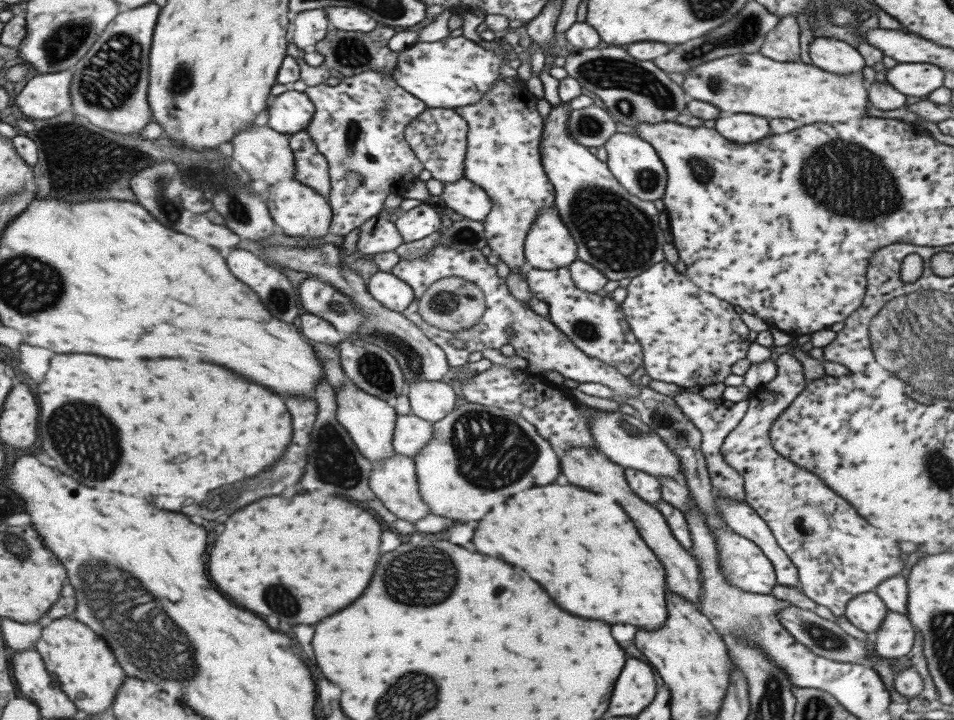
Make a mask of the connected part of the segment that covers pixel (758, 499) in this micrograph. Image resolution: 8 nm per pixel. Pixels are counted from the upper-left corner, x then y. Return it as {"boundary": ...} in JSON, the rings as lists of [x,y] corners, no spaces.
{"boundary":[[[783,353],[773,358],[776,364],[776,375],[765,384],[757,385],[748,394],[747,409],[742,419],[733,427],[733,430],[723,439],[720,453],[723,460],[732,466],[744,482],[745,502],[765,521],[775,543],[791,564],[797,569],[800,592],[815,604],[828,608],[836,617],[844,614],[845,604],[858,594],[873,591],[882,580],[890,576],[899,575],[903,562],[899,560],[899,546],[897,542],[883,536],[877,528],[865,524],[861,516],[841,500],[835,492],[827,488],[811,472],[799,468],[796,464],[782,457],[769,440],[771,423],[787,409],[787,406],[805,388],[801,364],[792,353]]]}

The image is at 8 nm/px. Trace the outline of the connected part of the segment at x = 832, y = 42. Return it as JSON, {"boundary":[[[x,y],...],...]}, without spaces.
{"boundary":[[[813,36],[809,43],[811,65],[831,74],[861,72],[864,61],[854,47],[831,37]]]}

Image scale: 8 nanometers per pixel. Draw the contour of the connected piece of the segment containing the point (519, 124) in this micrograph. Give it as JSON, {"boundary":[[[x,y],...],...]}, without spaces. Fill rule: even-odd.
{"boundary":[[[497,79],[491,88],[481,95],[473,104],[454,108],[454,111],[465,120],[467,125],[465,158],[463,159],[463,176],[482,188],[489,197],[490,209],[485,216],[482,227],[486,245],[498,260],[509,267],[510,271],[525,271],[523,243],[531,226],[536,220],[537,212],[544,206],[554,204],[554,190],[545,176],[538,153],[542,119],[535,109],[536,98],[529,93],[526,85],[510,86],[503,79]]]}

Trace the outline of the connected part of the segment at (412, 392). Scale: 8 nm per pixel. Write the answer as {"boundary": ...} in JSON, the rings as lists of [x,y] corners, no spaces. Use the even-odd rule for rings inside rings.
{"boundary":[[[447,380],[405,382],[404,392],[409,399],[410,413],[431,424],[456,408],[455,392]]]}

